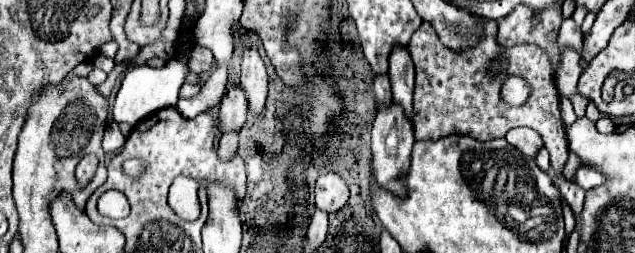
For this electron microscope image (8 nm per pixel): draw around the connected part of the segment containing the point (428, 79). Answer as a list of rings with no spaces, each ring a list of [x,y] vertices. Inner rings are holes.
[[[486,19],[483,22],[483,36],[474,48],[467,48],[463,52],[453,52],[451,48],[443,46],[435,28],[429,22],[423,22],[419,30],[409,40],[409,52],[415,62],[415,100],[413,100],[413,126],[415,126],[415,138],[417,140],[437,140],[447,134],[469,134],[475,140],[493,140],[493,138],[505,138],[505,134],[511,128],[527,126],[541,134],[545,148],[551,154],[551,168],[555,174],[559,174],[567,162],[567,138],[565,138],[565,126],[561,124],[560,95],[557,86],[553,82],[553,68],[549,54],[543,48],[537,48],[533,44],[515,44],[511,48],[499,46],[494,40],[494,20]],[[503,57],[507,61],[507,72],[497,76],[491,76],[491,72],[480,72],[480,69],[488,69],[495,58]],[[509,76],[523,76],[531,84],[531,96],[523,106],[507,106],[507,102],[501,98],[500,79]]]

